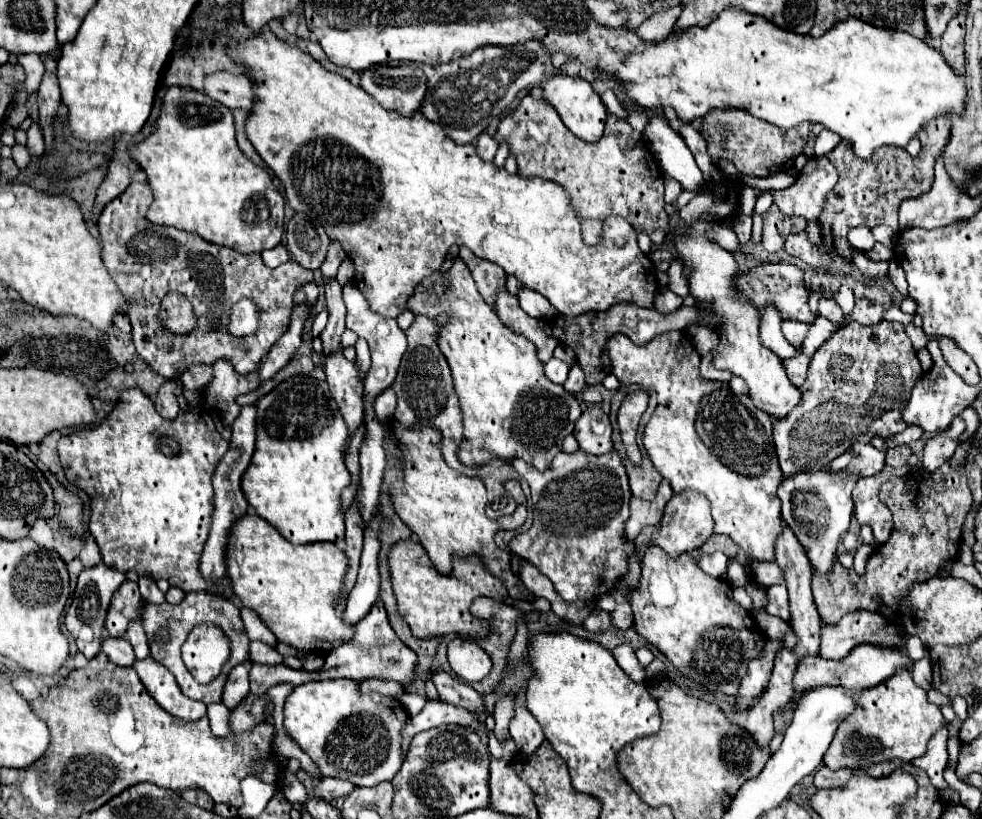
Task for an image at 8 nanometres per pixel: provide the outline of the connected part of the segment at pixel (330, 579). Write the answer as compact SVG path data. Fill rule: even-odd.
M245 515L243 521L237 521L231 531L227 545L227 575L233 579L235 595L245 607L259 613L259 617L279 641L299 651L327 655L331 649L337 649L343 643L351 643L355 637L355 625L343 621L343 609L347 605L347 595L343 591L345 573L347 555L335 543L293 545L259 515Z

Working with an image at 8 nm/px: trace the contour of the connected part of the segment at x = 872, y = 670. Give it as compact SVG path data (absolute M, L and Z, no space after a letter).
M857 645L843 661L827 661L821 657L805 657L799 661L797 665L797 673L795 673L795 695L791 699L791 707L795 707L795 699L797 695L801 695L805 689L811 687L821 687L821 685L841 685L851 689L853 693L859 693L863 689L875 687L883 681L887 681L891 675L895 675L899 669L911 669L913 667L913 659L907 655L905 649L899 647L881 647L881 645Z

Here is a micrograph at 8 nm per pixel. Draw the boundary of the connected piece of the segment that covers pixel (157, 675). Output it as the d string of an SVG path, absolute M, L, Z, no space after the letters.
M153 657L137 661L133 669L137 671L149 695L171 715L185 721L195 721L205 715L207 707L201 701L191 701L189 697L183 697L175 677L171 677L171 671L163 669L163 665L159 665L159 661L155 661Z

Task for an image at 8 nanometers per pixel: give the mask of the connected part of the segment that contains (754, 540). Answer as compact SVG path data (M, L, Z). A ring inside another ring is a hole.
M681 331L657 335L645 345L635 345L625 335L613 335L607 341L607 349L613 375L621 383L637 383L655 393L657 407L645 425L643 445L655 469L669 479L673 493L683 493L685 489L703 493L711 503L715 533L727 533L741 547L741 551L755 561L775 561L775 541L783 531L783 519L779 513L781 505L779 497L775 497L775 489L779 487L783 473L771 435L773 417L755 409L749 395L735 395L729 383L703 379L699 375L699 353Z

